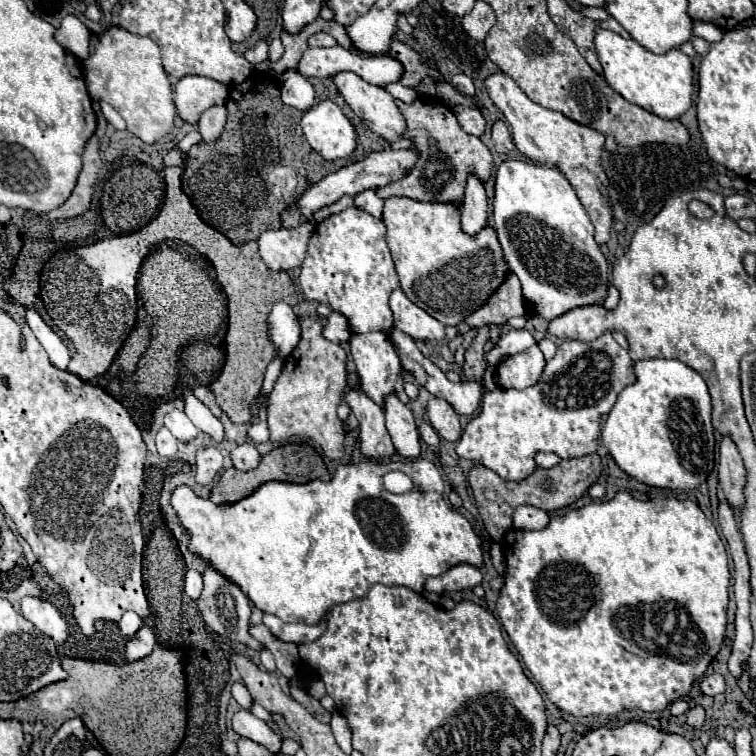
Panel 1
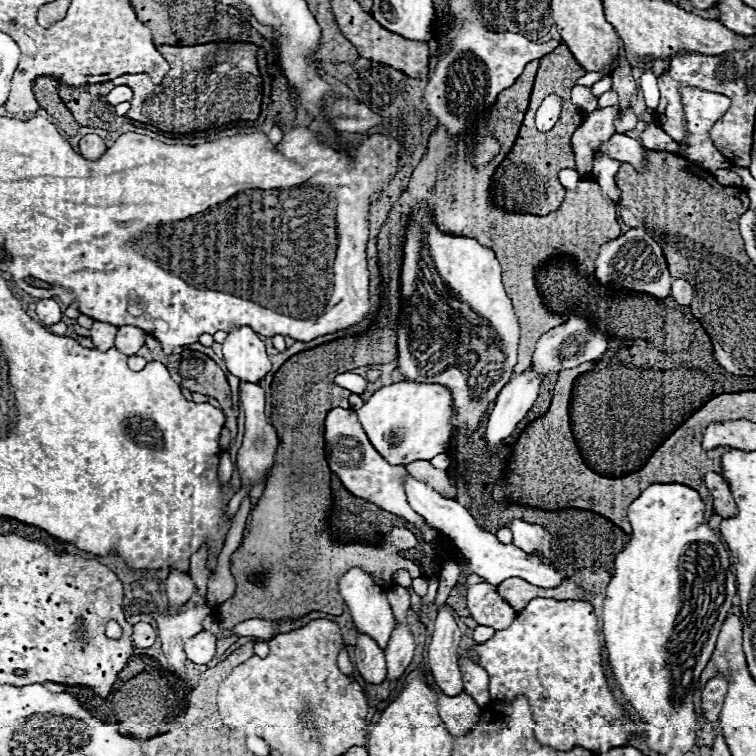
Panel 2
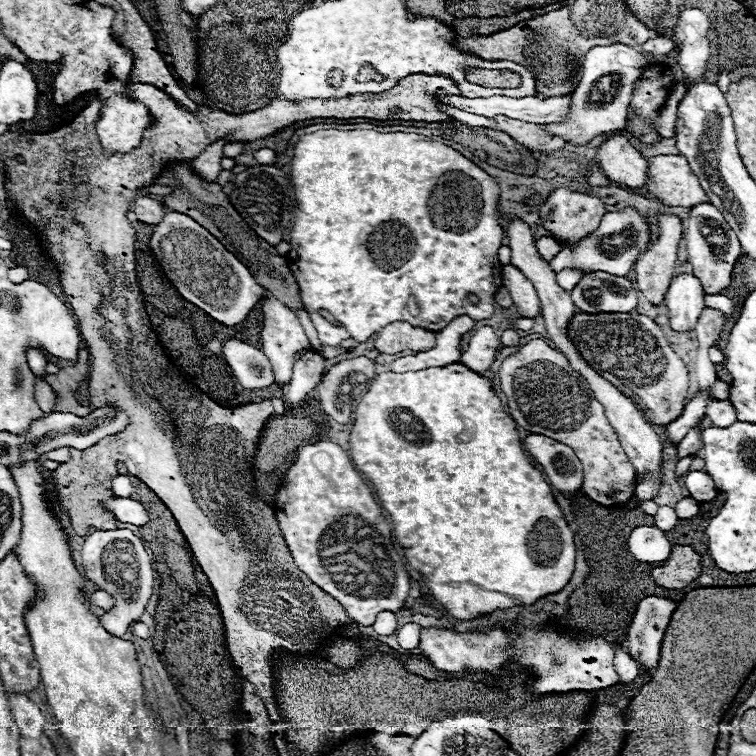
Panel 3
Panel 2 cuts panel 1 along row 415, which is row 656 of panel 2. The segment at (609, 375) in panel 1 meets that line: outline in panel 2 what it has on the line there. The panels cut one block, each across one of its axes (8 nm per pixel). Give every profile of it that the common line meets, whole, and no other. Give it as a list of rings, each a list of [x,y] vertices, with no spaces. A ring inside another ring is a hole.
[[[536,598],[522,612],[518,612],[510,628],[498,630],[482,644],[472,644],[472,650],[478,656],[478,664],[490,674],[490,696],[494,700],[514,698],[518,694],[530,700],[534,734],[540,744],[558,750],[584,746],[600,754],[618,746],[628,746],[635,721],[628,716],[624,706],[614,698],[610,686],[606,684],[608,666],[604,666],[604,646],[598,634],[598,618],[588,600]]]

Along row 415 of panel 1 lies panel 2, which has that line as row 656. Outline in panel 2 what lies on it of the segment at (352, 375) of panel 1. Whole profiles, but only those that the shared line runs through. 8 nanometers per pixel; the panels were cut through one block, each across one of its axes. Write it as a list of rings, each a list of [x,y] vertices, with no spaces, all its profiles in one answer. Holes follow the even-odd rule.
[[[358,634],[356,646],[354,646],[354,662],[356,672],[362,676],[368,684],[380,684],[386,678],[386,660],[384,650],[378,648],[378,644],[370,636]]]

